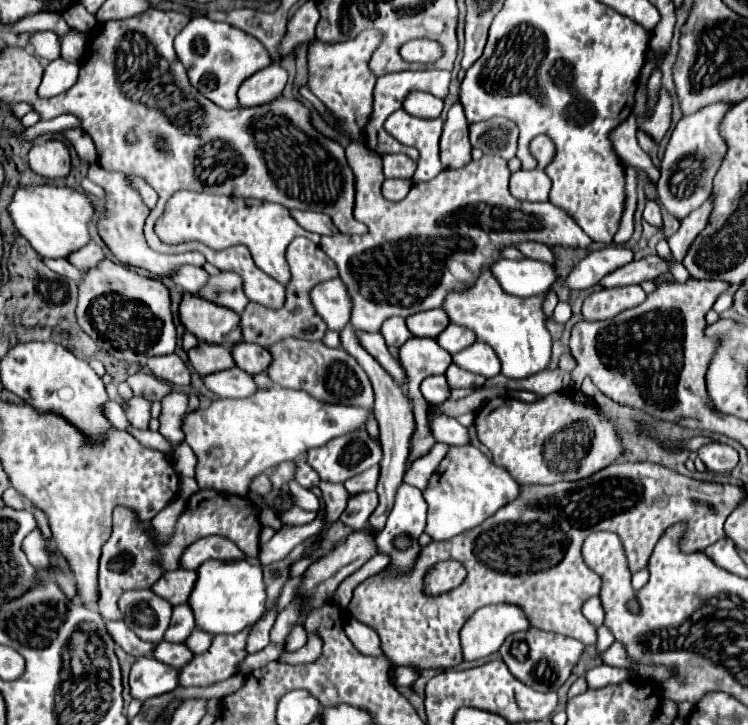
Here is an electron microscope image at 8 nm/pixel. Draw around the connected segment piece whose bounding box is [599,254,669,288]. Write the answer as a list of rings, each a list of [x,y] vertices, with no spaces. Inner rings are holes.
[[[653,254],[653,256],[645,256],[643,260],[633,260],[631,264],[625,264],[623,268],[617,268],[615,272],[607,274],[599,284],[603,288],[641,284],[647,280],[657,280],[659,276],[667,272],[669,272],[669,260]]]

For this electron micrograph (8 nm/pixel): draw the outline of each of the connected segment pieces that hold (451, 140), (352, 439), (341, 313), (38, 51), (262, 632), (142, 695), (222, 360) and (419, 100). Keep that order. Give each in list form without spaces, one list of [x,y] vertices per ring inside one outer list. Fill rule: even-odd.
[[[455,102],[447,114],[447,122],[441,136],[441,162],[445,168],[463,168],[471,162],[469,124],[463,114],[463,106]]]
[[[359,428],[359,432],[351,432],[351,436],[341,436],[339,440],[327,442],[323,448],[313,448],[307,452],[307,462],[321,480],[343,484],[379,464],[381,456],[381,444],[373,442],[365,428]]]
[[[339,278],[325,280],[311,288],[309,292],[315,312],[323,318],[329,330],[339,332],[351,316],[351,300],[347,300],[347,290]]]
[[[33,32],[27,44],[43,62],[53,62],[59,58],[59,38],[53,32]]]
[[[277,602],[271,606],[271,610],[267,614],[261,616],[261,620],[251,628],[253,632],[249,632],[249,638],[247,638],[247,652],[253,654],[253,652],[259,652],[263,650],[267,644],[269,644],[269,630],[273,626],[277,618]]]
[[[139,658],[129,674],[131,696],[139,702],[161,696],[179,686],[179,670],[155,658]]]
[[[199,342],[199,346],[189,350],[187,354],[189,354],[189,362],[201,376],[209,376],[209,374],[229,370],[235,366],[231,348],[227,348],[227,346]]]
[[[411,92],[405,102],[403,108],[419,118],[437,118],[443,110],[443,100],[431,96],[431,94],[423,94],[423,92]]]

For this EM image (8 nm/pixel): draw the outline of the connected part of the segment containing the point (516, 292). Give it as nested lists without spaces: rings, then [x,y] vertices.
[[[529,258],[515,262],[499,260],[495,266],[491,266],[491,272],[503,292],[519,298],[543,294],[557,278],[555,268]]]

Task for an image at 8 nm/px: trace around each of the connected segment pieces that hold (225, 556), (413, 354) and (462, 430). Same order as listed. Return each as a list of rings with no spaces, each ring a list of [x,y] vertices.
[[[212,535],[197,540],[183,554],[183,568],[197,570],[207,560],[243,560],[245,554],[225,536]]]
[[[411,338],[401,348],[401,364],[407,372],[407,396],[413,404],[425,406],[425,398],[419,390],[421,382],[433,374],[445,374],[451,366],[451,354],[445,352],[431,338]]]
[[[437,416],[433,420],[433,436],[437,442],[443,442],[449,446],[467,446],[471,440],[469,430],[449,416]]]

